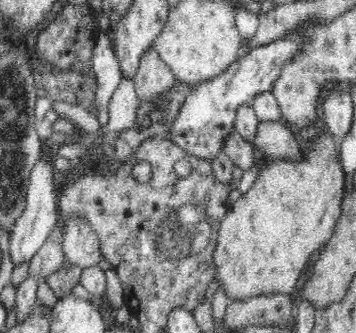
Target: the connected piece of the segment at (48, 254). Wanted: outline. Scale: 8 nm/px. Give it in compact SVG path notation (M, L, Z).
M59 223L47 237L42 249L31 259L28 275L34 275L38 279L46 280L52 272L55 272L65 261L63 241L64 228Z

